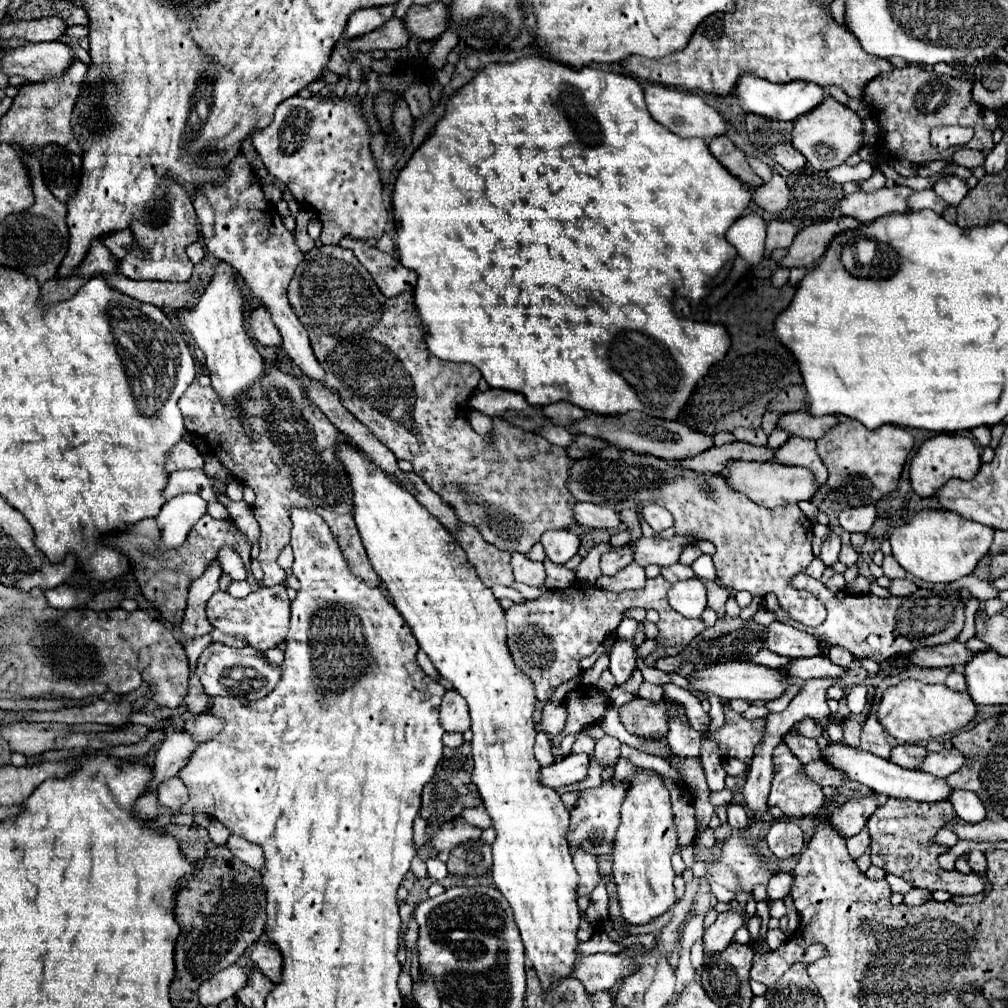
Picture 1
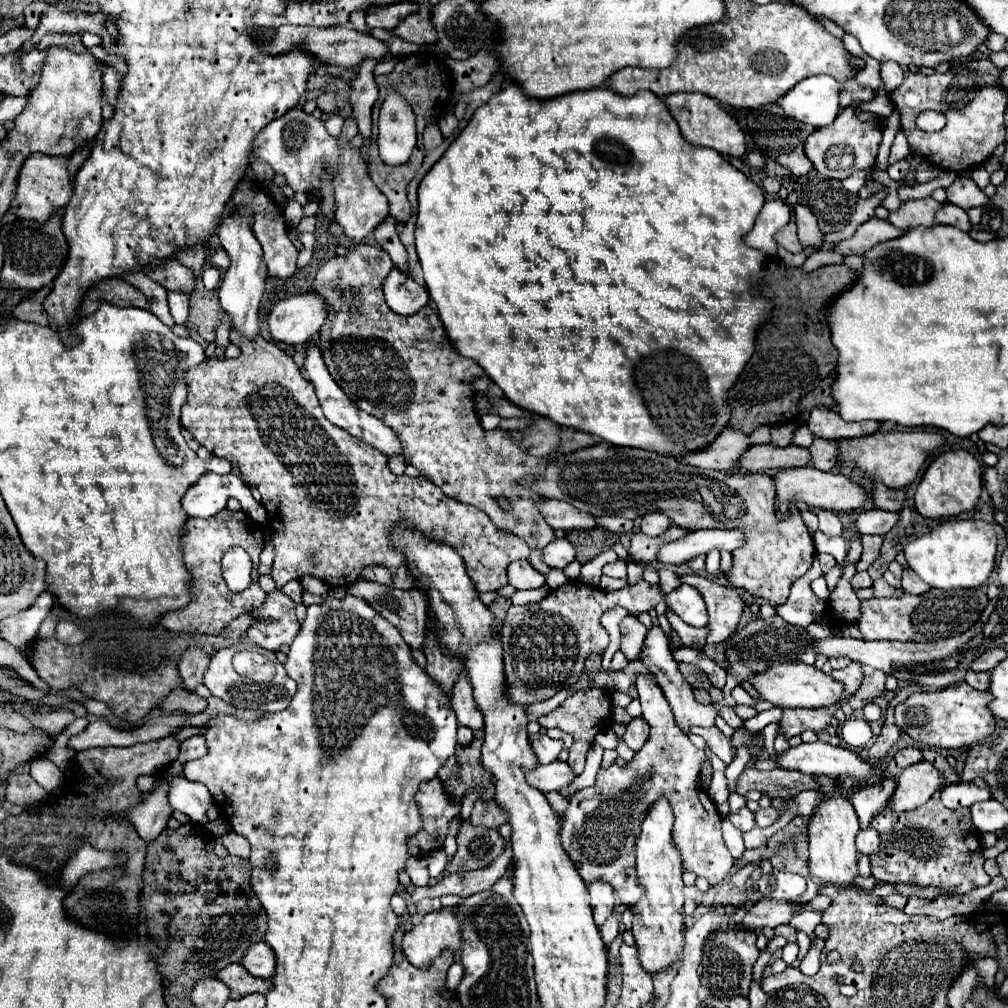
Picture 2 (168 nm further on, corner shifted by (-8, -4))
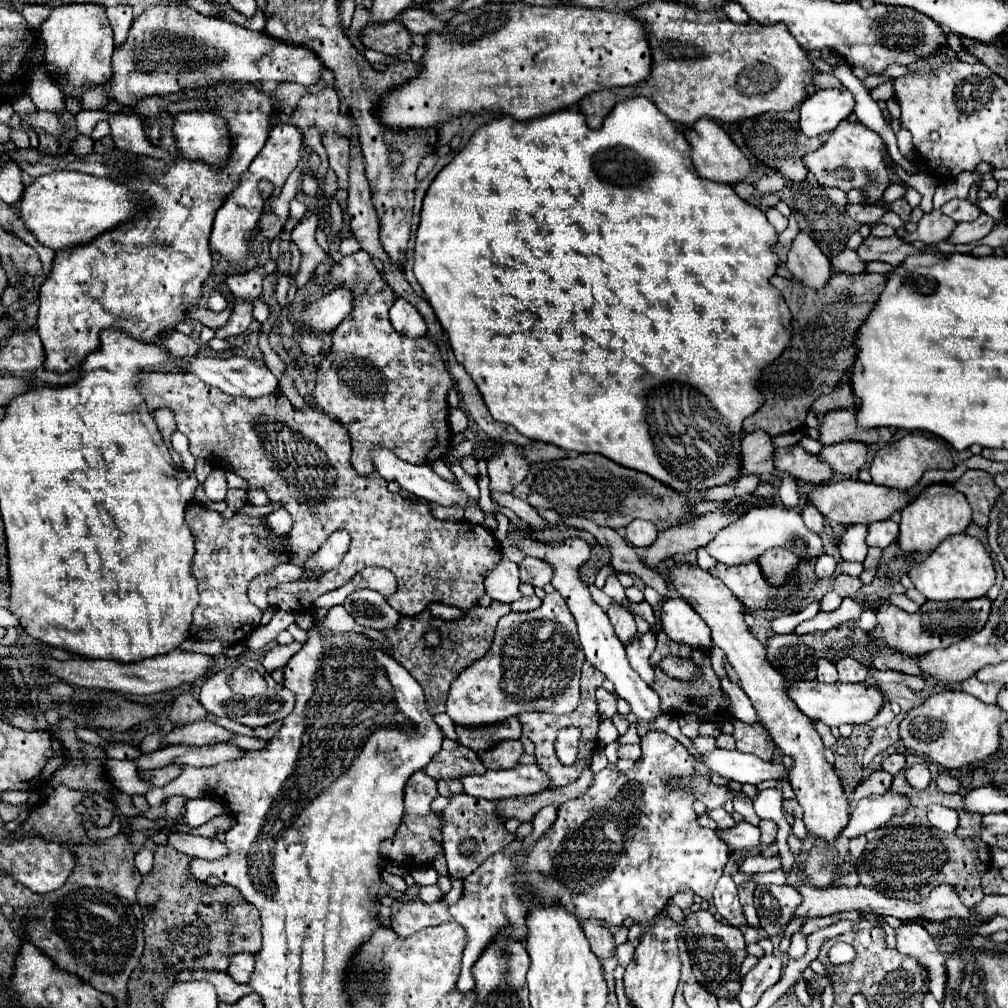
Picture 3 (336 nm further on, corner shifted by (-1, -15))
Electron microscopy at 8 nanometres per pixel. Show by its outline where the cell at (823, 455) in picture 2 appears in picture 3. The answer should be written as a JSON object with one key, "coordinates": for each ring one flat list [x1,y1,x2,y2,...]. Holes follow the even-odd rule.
{"coordinates":[[837,443,823,447,817,455,823,463,827,463,833,473,855,473,865,465,867,445,863,443]]}

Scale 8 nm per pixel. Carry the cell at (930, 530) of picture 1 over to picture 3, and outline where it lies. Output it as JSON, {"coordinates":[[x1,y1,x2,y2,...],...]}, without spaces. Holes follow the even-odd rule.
{"coordinates":[[967,533,951,535,933,553,929,553,921,563,911,565,907,571,915,589,921,591,931,601,951,601,951,599,977,599,983,597,995,583,995,569,991,557,987,555,983,543]]}

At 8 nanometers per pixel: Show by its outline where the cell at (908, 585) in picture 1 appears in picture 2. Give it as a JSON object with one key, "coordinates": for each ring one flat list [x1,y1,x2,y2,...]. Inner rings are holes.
{"coordinates":[[878,578,878,580,872,584,872,590,874,590,874,598,888,598,888,596,900,596,900,594,904,594,902,588,900,588,900,590,890,588,884,578]]}

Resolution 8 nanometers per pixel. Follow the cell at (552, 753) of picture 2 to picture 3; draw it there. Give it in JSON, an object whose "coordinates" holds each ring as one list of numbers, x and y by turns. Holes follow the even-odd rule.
{"coordinates":[[501,741,495,749,485,751,479,757,487,769,513,769,519,765,523,753,521,741]]}

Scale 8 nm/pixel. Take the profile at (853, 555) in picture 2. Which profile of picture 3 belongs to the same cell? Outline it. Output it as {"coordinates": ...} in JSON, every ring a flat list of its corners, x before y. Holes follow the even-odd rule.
{"coordinates":[[849,525,847,531,841,535,839,541,839,553,845,561,863,561,867,555,867,545,865,545,865,525]]}

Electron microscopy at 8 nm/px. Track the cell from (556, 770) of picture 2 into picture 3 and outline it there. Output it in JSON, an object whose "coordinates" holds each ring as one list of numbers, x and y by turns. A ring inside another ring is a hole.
{"coordinates":[[519,765,515,769,487,771,485,775,469,775,461,779,465,793,473,797,495,799,517,799,535,795,549,789,549,775,537,765]]}

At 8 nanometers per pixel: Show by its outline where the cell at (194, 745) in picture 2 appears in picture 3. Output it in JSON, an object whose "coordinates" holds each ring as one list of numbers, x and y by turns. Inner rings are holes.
{"coordinates":[[169,765,169,767,163,767,163,769,151,769,151,771,145,771,141,773,139,777,143,777,145,781,151,781,153,785,157,787,163,787,167,783,171,783,179,773,181,773,181,765]]}

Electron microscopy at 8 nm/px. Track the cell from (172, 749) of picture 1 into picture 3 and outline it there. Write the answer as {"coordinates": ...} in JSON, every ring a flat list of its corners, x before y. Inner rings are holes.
{"coordinates":[[141,845,141,849,135,853,135,867,139,869,141,875,149,873,153,867,153,851,147,845]]}

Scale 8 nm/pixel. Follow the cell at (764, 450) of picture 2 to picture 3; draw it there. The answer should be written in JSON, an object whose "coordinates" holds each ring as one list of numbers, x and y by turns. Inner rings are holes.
{"coordinates":[[799,445,781,447,773,453,773,467,777,473,787,473,805,483,825,483,833,477,829,465,819,461,817,455,803,451]]}

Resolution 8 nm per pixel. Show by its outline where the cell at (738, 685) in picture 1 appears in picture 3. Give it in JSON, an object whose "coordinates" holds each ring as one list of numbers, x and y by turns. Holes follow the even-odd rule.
{"coordinates":[[797,681,787,687,787,695,803,715,815,721,823,721,829,727,839,727,843,723,869,723,883,705,883,695,873,685,825,685,817,681]]}

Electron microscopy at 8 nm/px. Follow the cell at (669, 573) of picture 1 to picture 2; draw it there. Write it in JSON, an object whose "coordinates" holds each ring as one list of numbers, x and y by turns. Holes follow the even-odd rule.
{"coordinates":[[660,568,658,574,660,574,660,582,658,582,658,586,660,586,662,594,668,594,668,592,672,592,676,586,680,586,680,578,678,578,678,574,674,574,670,568]]}

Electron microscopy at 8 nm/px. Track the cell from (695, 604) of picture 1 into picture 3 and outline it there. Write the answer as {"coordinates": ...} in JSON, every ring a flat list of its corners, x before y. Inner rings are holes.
{"coordinates":[[681,597,665,599,661,607,663,631,677,643,693,649,707,649,711,645,711,631,707,623]]}

